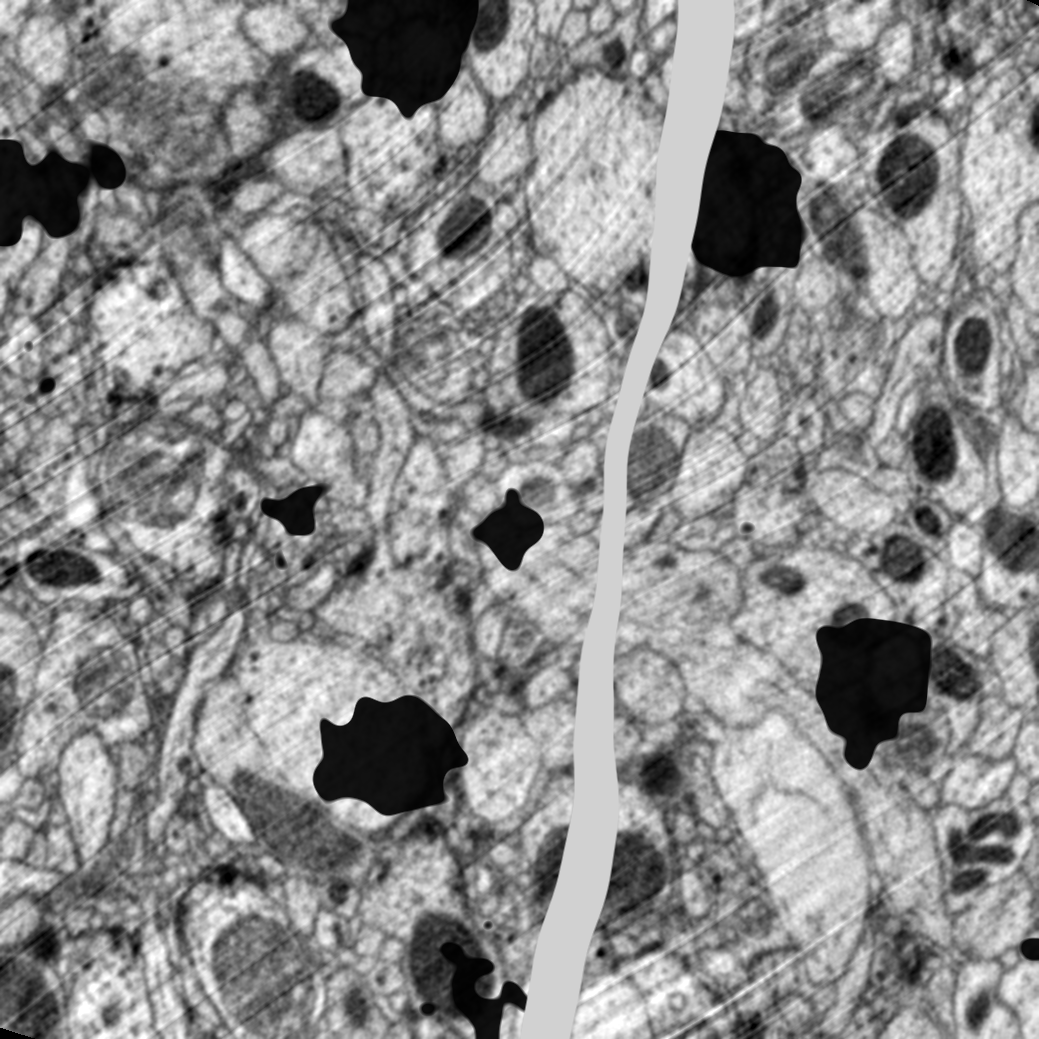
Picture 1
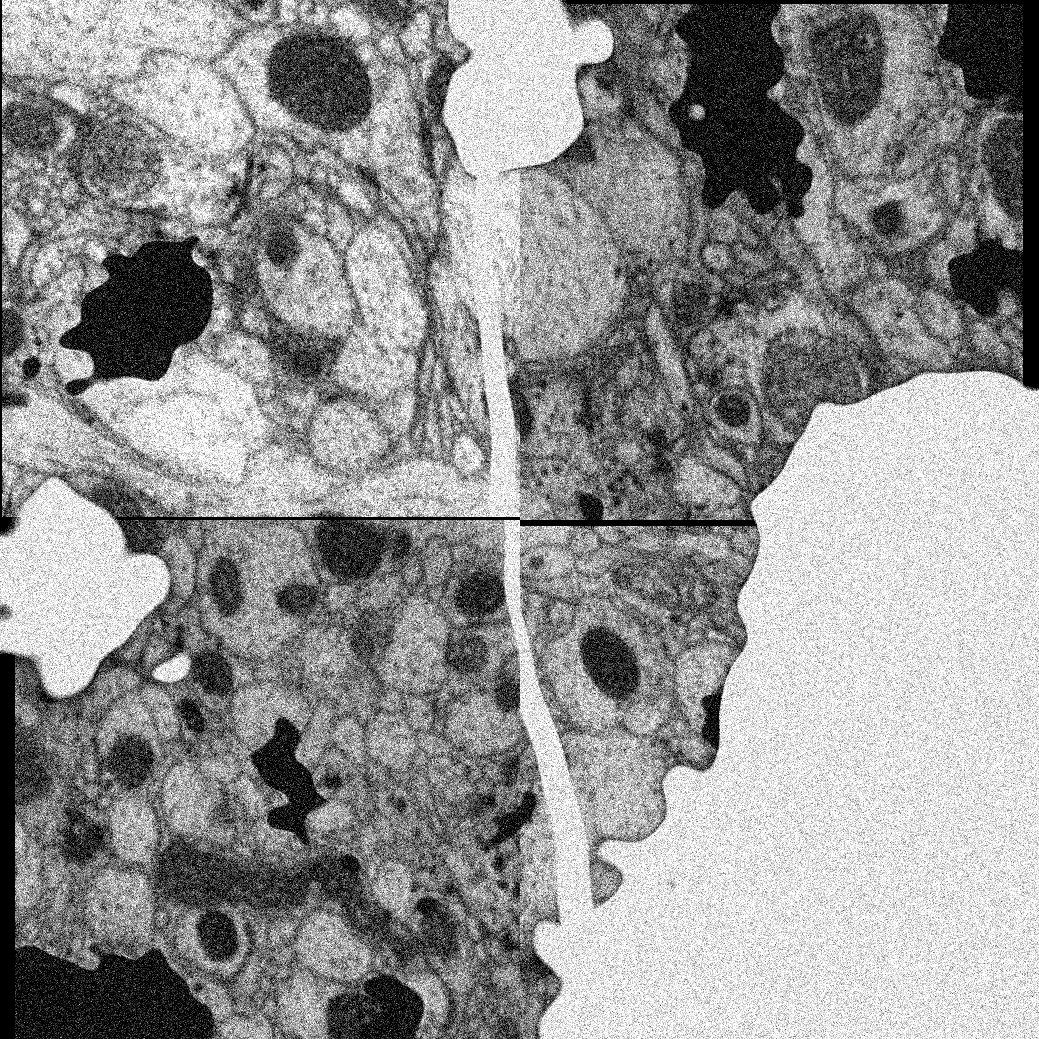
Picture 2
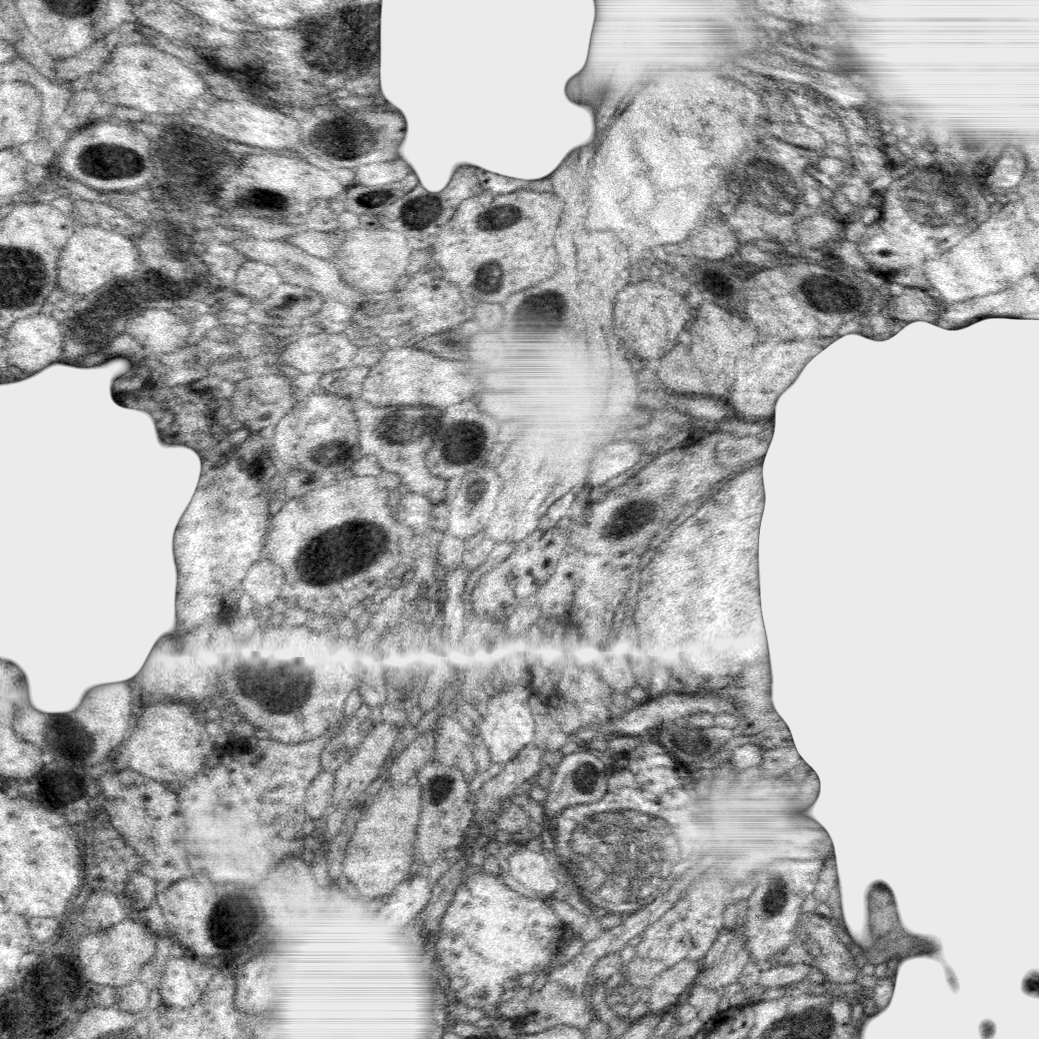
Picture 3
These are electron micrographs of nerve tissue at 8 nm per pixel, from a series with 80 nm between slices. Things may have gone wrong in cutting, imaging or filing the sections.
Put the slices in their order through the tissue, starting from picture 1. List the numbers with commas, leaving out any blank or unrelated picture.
1, 3, 2

